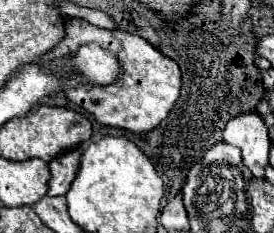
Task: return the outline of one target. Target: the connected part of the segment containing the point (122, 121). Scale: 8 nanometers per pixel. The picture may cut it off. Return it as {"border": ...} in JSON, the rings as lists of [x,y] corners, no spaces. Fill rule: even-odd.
{"border":[[[64,17],[64,23],[66,23],[66,37],[52,51],[42,55],[40,63],[44,67],[54,59],[74,55],[78,51],[78,47],[84,43],[96,43],[96,45],[104,47],[106,51],[114,53],[122,67],[122,75],[112,85],[86,87],[86,83],[80,83],[74,89],[66,87],[64,95],[68,101],[86,109],[102,125],[120,127],[120,129],[128,129],[134,133],[152,131],[162,119],[168,117],[172,105],[176,103],[176,99],[180,95],[180,85],[182,85],[180,69],[174,61],[170,61],[166,55],[162,55],[158,49],[154,49],[140,35],[132,35],[122,29],[102,29],[96,25],[90,25],[84,19],[72,19],[72,17]]]}

